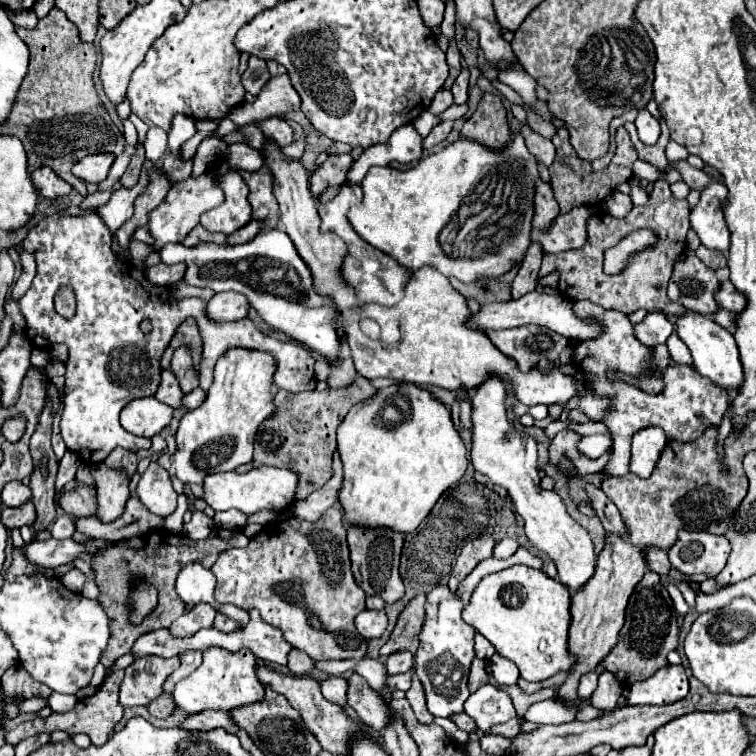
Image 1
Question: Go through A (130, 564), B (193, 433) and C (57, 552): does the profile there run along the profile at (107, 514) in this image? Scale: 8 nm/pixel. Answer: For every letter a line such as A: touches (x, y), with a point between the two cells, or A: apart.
A: apart
B: apart
C: apart

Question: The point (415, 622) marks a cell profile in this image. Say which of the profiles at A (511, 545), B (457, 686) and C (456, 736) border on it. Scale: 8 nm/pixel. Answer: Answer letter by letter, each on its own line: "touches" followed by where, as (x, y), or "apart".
A: apart
B: touches (421, 625)
C: apart

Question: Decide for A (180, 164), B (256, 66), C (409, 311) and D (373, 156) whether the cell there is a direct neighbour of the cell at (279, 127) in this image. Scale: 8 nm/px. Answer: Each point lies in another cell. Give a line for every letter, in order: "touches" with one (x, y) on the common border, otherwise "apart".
A: apart
B: apart
C: touches (273, 142)
D: apart

